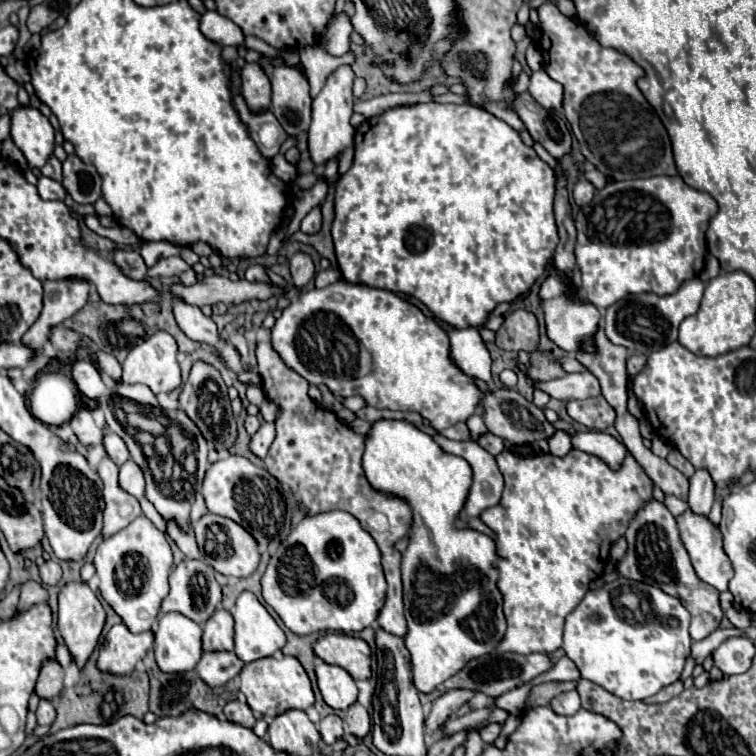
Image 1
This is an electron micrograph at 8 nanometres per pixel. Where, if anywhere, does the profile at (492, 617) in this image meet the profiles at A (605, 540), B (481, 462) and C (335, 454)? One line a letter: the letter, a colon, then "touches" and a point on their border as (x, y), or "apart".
A: touches (502, 610)
B: touches (467, 463)
C: touches (384, 492)

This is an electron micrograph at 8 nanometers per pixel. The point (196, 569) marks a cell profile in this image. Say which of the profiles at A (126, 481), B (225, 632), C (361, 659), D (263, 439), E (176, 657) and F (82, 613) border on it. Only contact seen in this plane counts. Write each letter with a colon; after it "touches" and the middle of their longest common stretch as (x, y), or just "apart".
A: apart
B: touches (211, 614)
C: apart
D: apart
E: touches (184, 616)
F: apart

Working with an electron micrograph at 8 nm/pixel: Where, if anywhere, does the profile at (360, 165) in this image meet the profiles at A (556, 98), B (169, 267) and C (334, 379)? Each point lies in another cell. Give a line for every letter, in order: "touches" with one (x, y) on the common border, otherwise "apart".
A: apart
B: apart
C: touches (369, 285)

